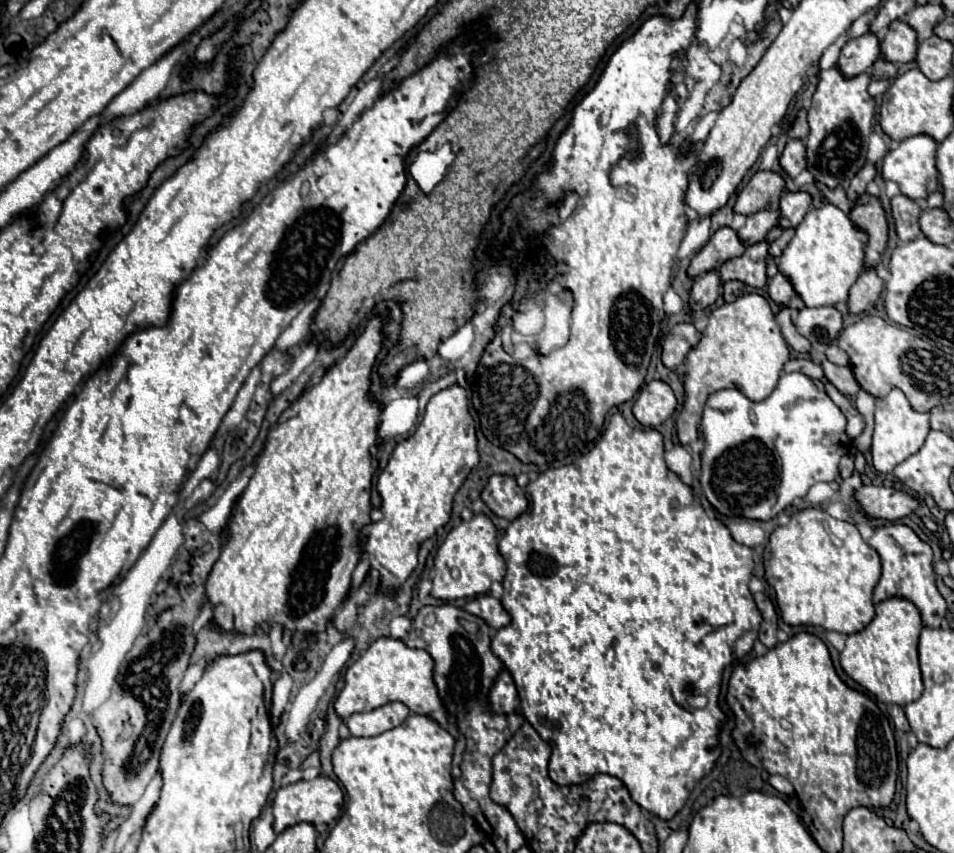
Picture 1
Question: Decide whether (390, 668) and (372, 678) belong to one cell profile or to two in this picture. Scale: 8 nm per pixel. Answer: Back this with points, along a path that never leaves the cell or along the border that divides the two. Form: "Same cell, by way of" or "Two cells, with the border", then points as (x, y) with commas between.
Same cell, by way of (372, 675)

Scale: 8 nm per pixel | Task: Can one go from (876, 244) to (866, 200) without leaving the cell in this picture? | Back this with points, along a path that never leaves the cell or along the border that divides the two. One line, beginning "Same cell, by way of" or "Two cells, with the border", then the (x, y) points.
Same cell, by way of (875, 217)

